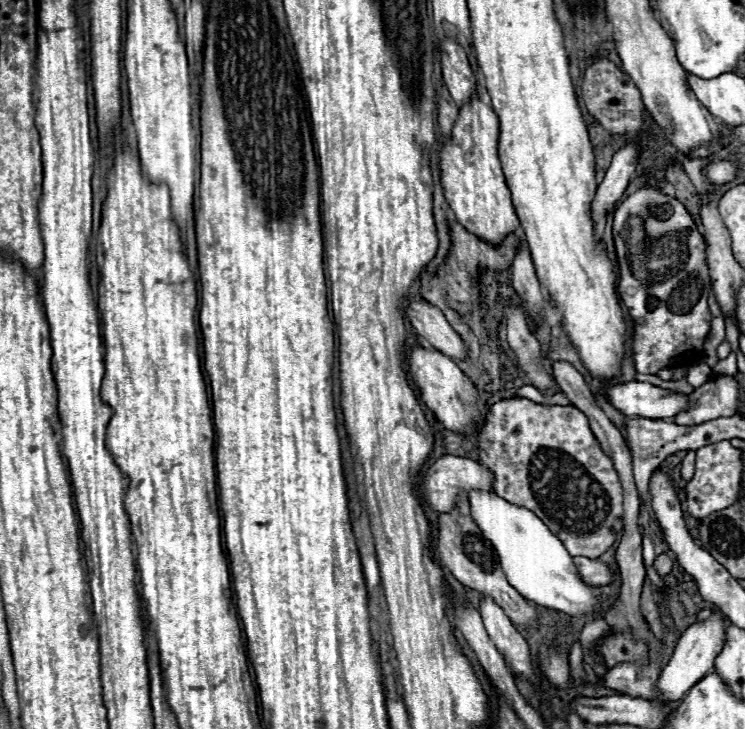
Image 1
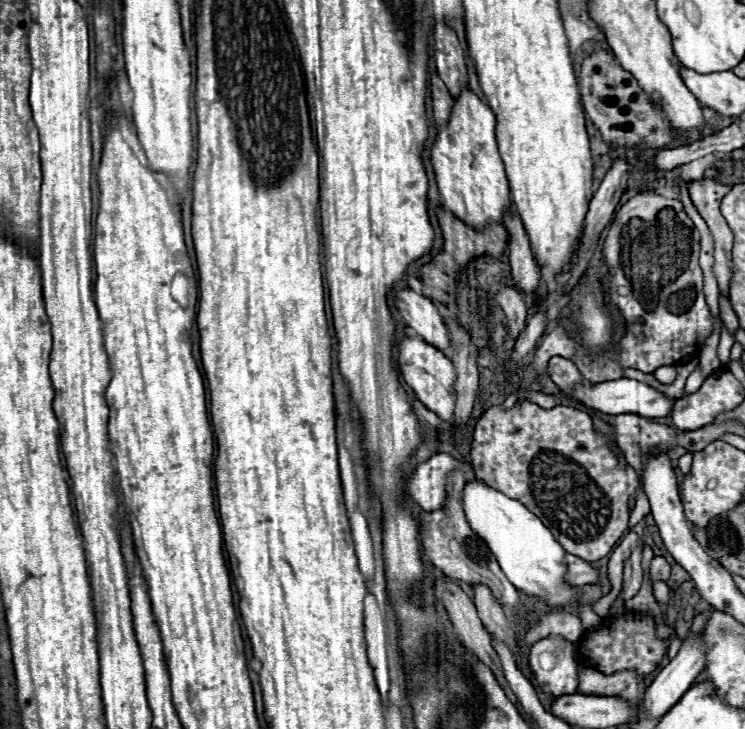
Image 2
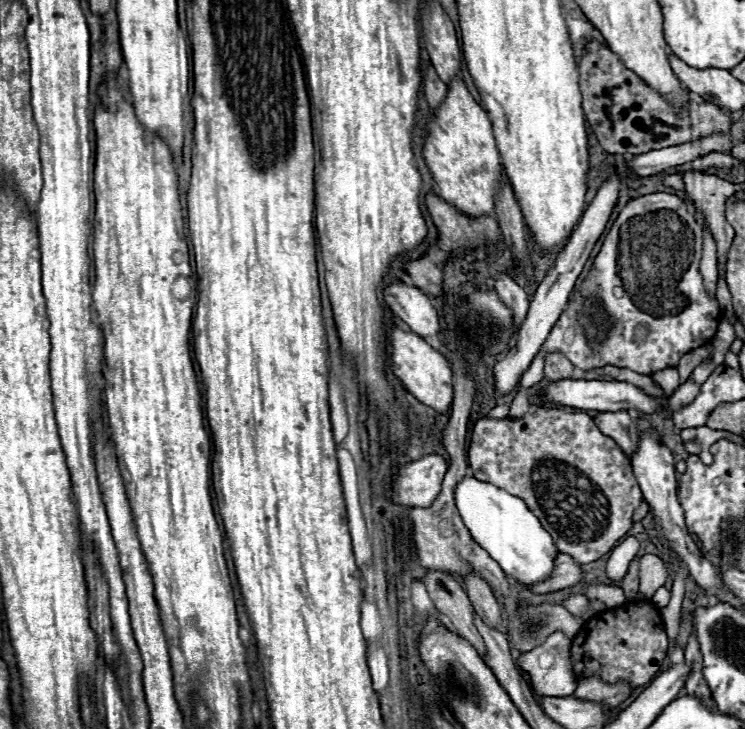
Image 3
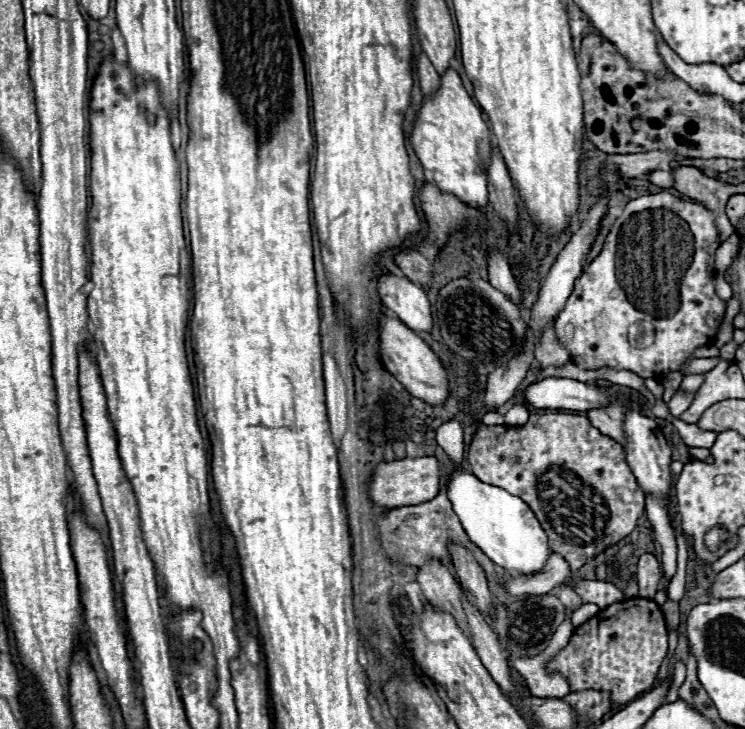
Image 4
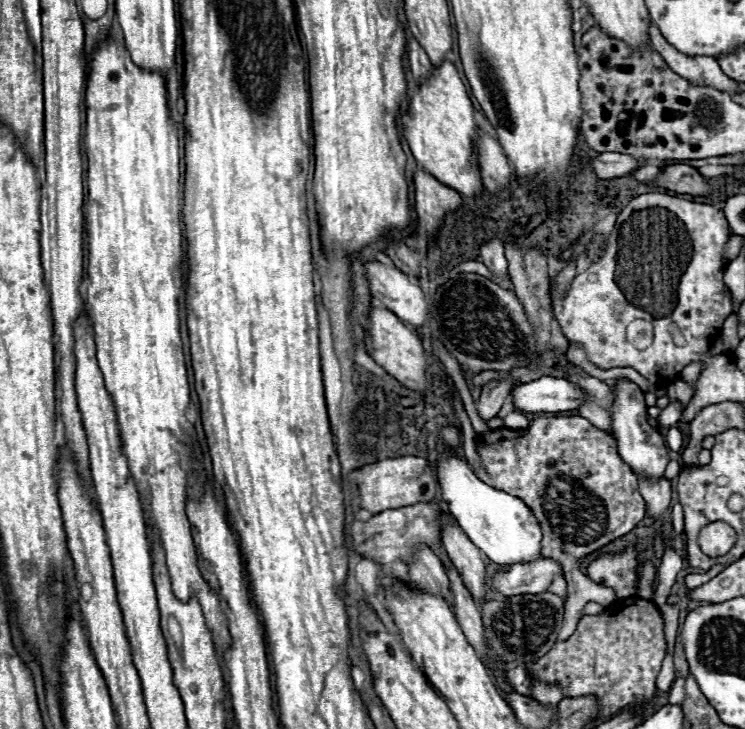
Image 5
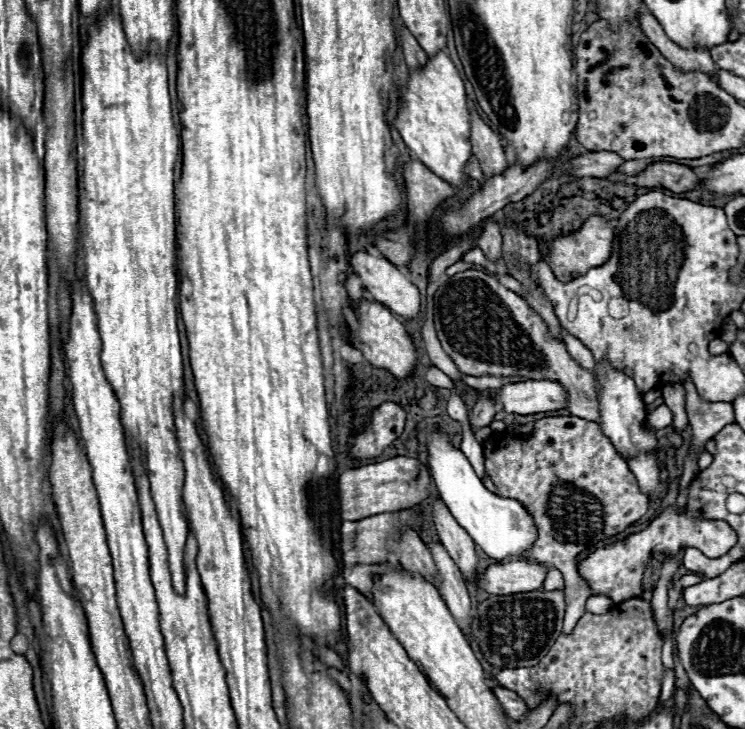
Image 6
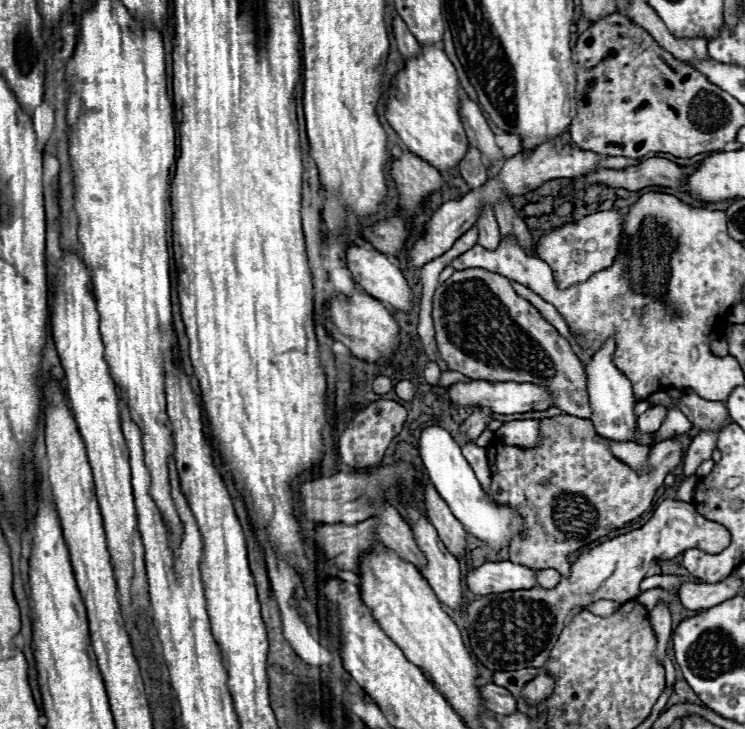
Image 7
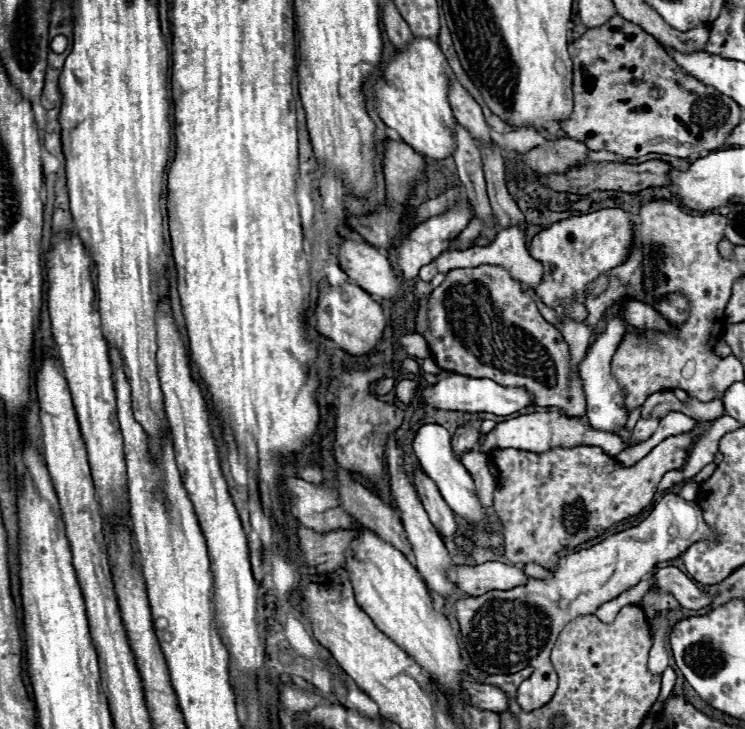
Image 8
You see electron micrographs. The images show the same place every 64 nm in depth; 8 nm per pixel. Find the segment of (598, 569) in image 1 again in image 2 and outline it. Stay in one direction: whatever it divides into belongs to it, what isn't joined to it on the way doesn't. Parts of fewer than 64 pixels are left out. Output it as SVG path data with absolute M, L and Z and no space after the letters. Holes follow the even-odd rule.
M566 554L564 562L566 562L566 578L570 586L594 584L598 580L598 572L590 566L590 562L584 562L572 554Z

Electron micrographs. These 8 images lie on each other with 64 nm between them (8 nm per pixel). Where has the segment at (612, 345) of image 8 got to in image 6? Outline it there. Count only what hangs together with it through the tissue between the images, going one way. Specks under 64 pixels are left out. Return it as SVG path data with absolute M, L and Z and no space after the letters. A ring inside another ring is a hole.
M600 360L596 362L594 368L594 376L596 376L596 396L598 396L598 410L600 410L600 430L602 434L606 434L612 444L616 446L616 450L620 454L636 454L640 450L648 450L648 452L656 452L660 448L658 438L652 430L648 430L644 426L644 418L646 418L646 410L644 410L644 402L642 402L642 394L636 390L636 384L630 376L618 372L616 368L612 368L608 364L608 360Z

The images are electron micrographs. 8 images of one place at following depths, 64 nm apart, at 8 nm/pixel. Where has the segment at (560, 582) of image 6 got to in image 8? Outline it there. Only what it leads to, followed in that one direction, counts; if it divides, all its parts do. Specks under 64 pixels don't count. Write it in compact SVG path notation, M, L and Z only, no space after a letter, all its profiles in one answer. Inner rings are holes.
M536 562L524 564L522 570L524 570L524 574L528 574L528 576L532 576L532 578L548 578L548 576L550 576L550 572L548 572L546 568L542 568L540 564L536 564Z

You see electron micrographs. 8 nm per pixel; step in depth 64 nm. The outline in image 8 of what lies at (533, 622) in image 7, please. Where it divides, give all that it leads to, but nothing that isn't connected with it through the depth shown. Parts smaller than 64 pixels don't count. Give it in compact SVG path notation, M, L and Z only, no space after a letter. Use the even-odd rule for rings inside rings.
M668 494L638 526L608 536L580 552L560 556L558 566L548 568L552 572L550 580L528 578L526 584L510 590L490 590L482 596L456 600L450 610L458 620L466 652L474 666L490 676L512 674L526 666L534 666L536 670L532 676L518 688L516 702L522 710L536 710L552 698L558 686L558 678L550 664L550 650L560 630L580 614L594 614L600 604L610 602L620 596L620 592L636 586L650 568L678 558L694 542L706 540L712 534L714 532L704 522L696 500L688 502L676 494Z

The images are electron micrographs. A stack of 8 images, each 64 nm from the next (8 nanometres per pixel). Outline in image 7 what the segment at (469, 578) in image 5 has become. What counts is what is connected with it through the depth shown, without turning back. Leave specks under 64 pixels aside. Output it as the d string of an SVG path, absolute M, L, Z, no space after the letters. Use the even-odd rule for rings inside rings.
M424 484L422 492L424 492L426 516L438 530L440 540L454 556L466 556L466 530L460 526L460 522L456 522L454 514L448 510L448 504L440 498L440 494L432 484Z

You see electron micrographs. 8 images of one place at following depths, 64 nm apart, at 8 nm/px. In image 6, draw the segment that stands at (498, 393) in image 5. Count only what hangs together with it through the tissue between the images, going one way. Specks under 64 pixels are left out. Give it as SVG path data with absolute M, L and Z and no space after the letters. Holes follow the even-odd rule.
M484 396L476 402L472 414L470 414L470 426L472 426L472 432L484 428L484 426L490 426L490 422L494 420L494 414L496 414L496 402L492 396Z

